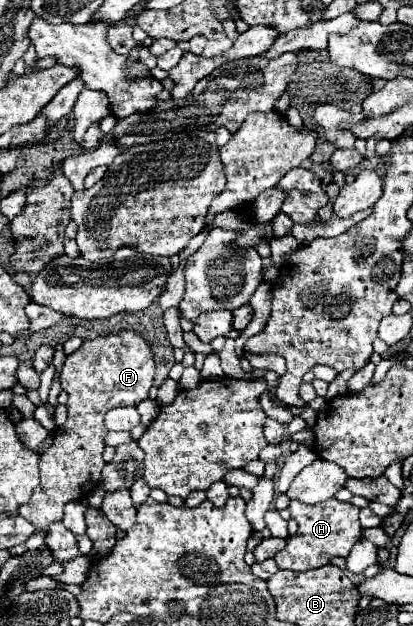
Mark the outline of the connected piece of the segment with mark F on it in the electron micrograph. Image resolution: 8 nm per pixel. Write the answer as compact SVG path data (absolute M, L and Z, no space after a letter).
M120 331L112 333L106 337L96 337L90 341L84 341L84 345L66 357L66 363L62 367L62 389L68 393L66 409L68 409L68 419L62 427L54 431L54 445L40 457L40 485L32 493L30 501L20 507L20 515L28 519L34 527L46 531L50 523L62 519L62 509L70 501L78 501L86 497L92 489L98 487L100 483L100 471L106 465L102 459L104 451L104 435L106 435L106 425L104 425L104 415L106 411L114 407L124 407L124 405L138 405L148 397L148 391L154 381L154 355L148 345L148 341L136 333L136 331Z

